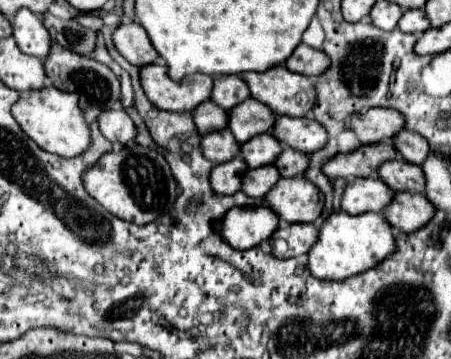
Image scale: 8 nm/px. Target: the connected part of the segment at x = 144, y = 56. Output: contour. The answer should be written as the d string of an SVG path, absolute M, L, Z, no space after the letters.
M138 22L120 24L112 34L116 50L134 66L146 66L158 58L154 46L148 40L146 30Z

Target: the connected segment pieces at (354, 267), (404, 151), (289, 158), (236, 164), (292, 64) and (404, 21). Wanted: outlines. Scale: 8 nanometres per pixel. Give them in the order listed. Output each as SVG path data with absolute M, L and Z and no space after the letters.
M332 210L322 222L318 230L318 240L308 252L308 270L320 280L346 280L348 276L370 270L372 266L382 262L394 248L396 244L392 228L382 214L368 212L350 216L344 214L344 210Z
M400 130L392 138L392 146L404 160L412 164L422 164L428 154L428 142L420 134L410 132L410 130Z
M284 148L280 158L276 158L274 166L280 170L282 176L294 176L294 174L302 174L308 168L308 158L306 154L300 154L292 148Z
M240 156L222 162L210 172L210 188L216 194L234 194L240 190L240 176L246 170L246 164Z
M300 44L294 52L292 58L288 58L286 68L292 72L300 72L304 76L318 76L328 68L328 58L320 50L314 50L306 44Z
M418 8L418 10L404 10L404 14L402 14L400 22L398 22L398 28L402 32L410 32L410 34L412 32L424 32L424 30L430 28L430 22L428 22L428 18L426 18L422 8Z

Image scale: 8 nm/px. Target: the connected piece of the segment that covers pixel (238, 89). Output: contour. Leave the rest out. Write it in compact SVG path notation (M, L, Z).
M216 76L214 78L214 86L212 86L212 102L216 102L220 108L230 110L232 106L244 102L246 98L250 98L248 94L248 86L244 84L244 80L240 76Z

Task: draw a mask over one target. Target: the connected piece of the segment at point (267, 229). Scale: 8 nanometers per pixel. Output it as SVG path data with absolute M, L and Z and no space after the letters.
M268 206L230 208L220 222L220 236L232 248L246 250L268 240L278 224L278 216Z

